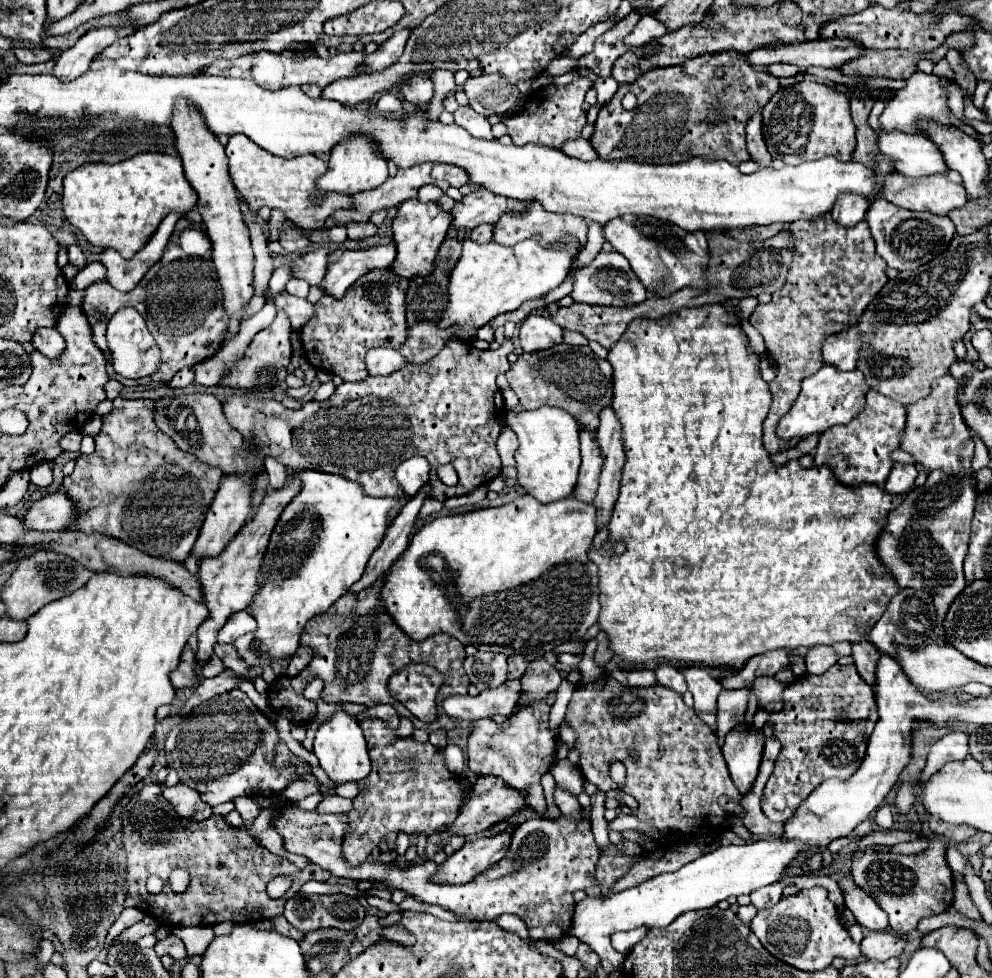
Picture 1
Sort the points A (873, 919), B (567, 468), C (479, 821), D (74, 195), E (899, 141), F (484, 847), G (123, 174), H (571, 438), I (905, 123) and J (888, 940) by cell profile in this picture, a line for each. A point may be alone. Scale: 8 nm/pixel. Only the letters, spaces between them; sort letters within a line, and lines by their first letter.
A
B H
C
D G
E
F
I
J

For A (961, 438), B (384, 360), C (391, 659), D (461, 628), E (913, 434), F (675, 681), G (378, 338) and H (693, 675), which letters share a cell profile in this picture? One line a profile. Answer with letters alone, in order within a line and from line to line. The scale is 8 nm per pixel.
A E
B
C
D
F
G
H

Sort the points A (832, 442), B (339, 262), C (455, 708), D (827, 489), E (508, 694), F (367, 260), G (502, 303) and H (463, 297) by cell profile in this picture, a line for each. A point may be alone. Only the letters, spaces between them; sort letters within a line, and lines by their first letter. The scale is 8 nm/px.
A
B F
C E
D
G H

